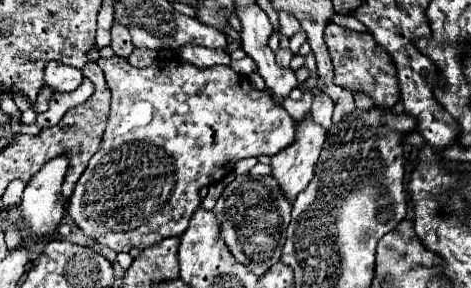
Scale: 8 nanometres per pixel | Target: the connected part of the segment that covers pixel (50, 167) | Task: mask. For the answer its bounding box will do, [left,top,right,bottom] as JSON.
[21,156,67,236]

